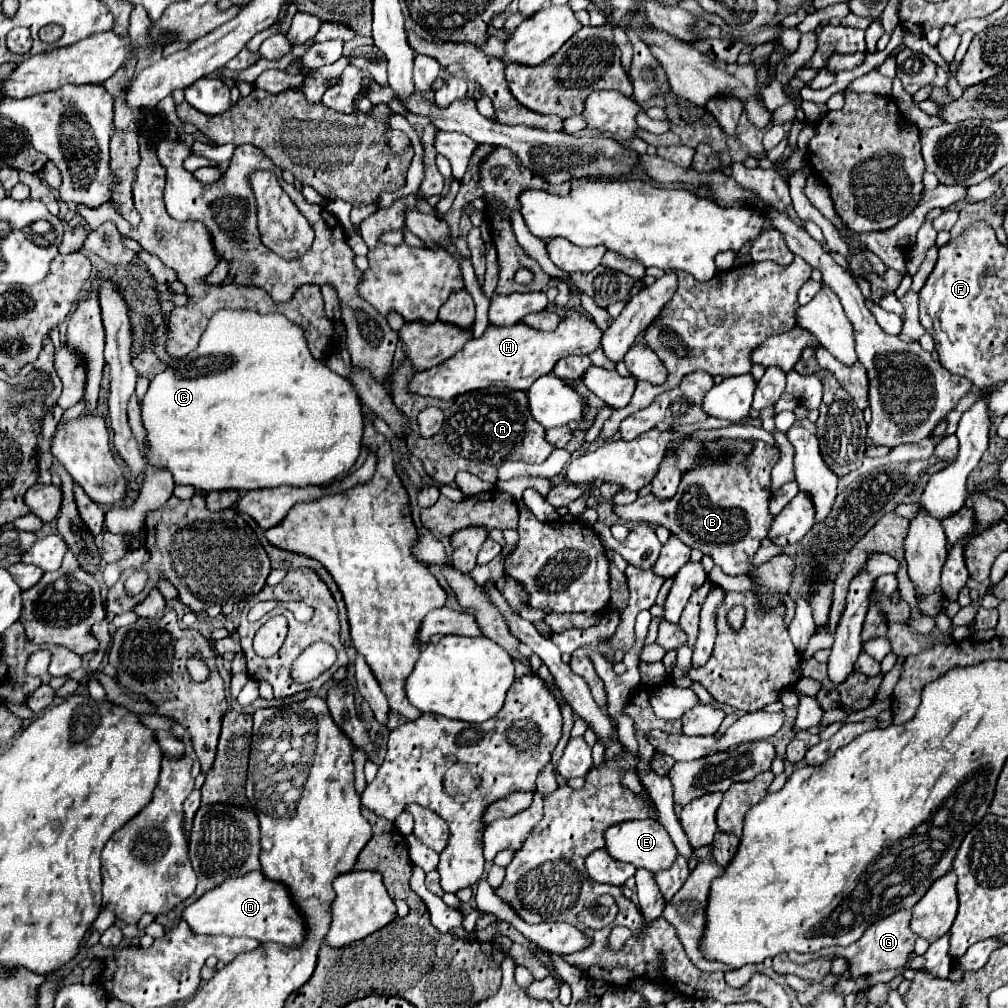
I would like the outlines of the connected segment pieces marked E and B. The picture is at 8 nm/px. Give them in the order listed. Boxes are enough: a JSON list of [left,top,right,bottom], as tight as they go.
[[606,820,678,872],[614,440,796,614]]

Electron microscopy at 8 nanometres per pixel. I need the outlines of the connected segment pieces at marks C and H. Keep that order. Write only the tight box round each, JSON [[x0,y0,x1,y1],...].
[[142,310,364,492],[410,308,604,398]]

